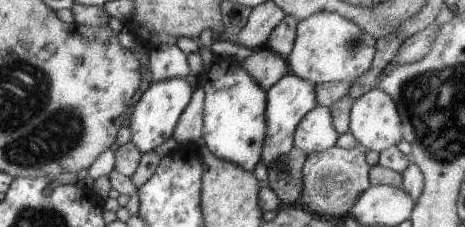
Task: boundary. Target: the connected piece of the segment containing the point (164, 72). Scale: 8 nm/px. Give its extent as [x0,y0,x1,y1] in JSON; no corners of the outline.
[149,45,192,83]

